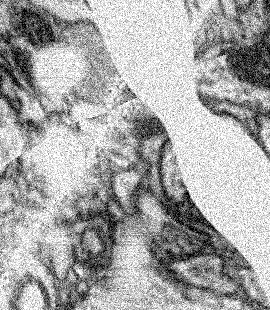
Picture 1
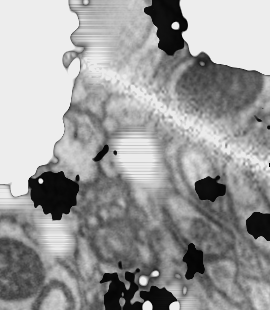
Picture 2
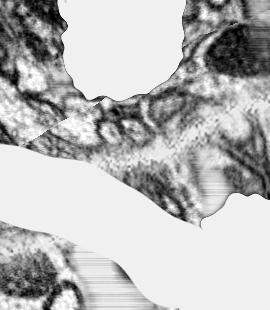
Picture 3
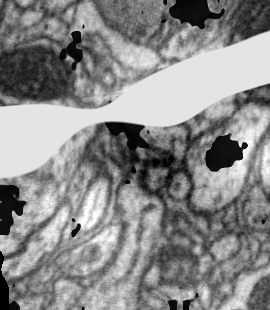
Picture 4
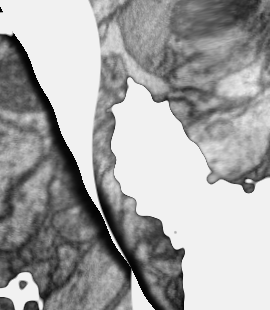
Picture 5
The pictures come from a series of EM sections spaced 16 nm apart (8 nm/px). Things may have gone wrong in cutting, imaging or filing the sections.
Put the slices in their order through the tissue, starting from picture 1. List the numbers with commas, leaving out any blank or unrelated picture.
1, 2, 3, 4, 5

